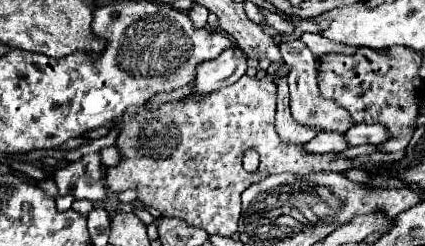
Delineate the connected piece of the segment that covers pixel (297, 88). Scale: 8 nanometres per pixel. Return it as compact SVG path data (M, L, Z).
M298 39L298 41L286 41L280 45L280 53L284 57L284 63L292 67L288 75L288 87L290 87L290 109L294 121L302 125L314 125L322 127L324 131L336 131L346 133L350 127L354 127L354 121L350 119L350 113L342 107L338 107L334 101L322 99L318 85L316 85L316 69L314 69L314 55L312 51Z

